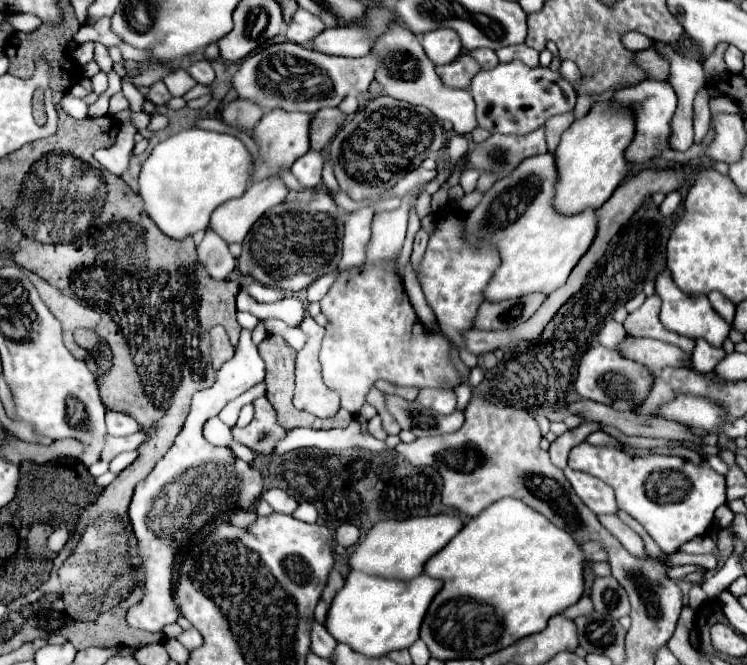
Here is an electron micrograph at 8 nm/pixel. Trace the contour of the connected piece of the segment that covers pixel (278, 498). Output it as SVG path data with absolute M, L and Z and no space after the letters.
M271 488L271 490L265 490L261 494L261 498L265 502L269 502L269 506L275 510L275 512L281 512L281 514L291 514L295 508L297 508L297 500L293 500L291 496L287 496L287 492L279 490L279 488Z

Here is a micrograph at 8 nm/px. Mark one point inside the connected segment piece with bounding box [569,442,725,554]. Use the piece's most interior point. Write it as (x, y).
(674, 500)

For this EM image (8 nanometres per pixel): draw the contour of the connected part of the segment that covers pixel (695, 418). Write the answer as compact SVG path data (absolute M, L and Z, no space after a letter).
M677 396L675 400L663 404L659 414L667 420L675 420L685 426L699 426L713 430L719 424L719 406L699 396Z

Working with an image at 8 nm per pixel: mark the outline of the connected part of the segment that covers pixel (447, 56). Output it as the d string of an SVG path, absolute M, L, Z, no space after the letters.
M439 28L435 32L427 32L421 36L421 44L435 66L451 64L461 54L459 36L449 28Z

